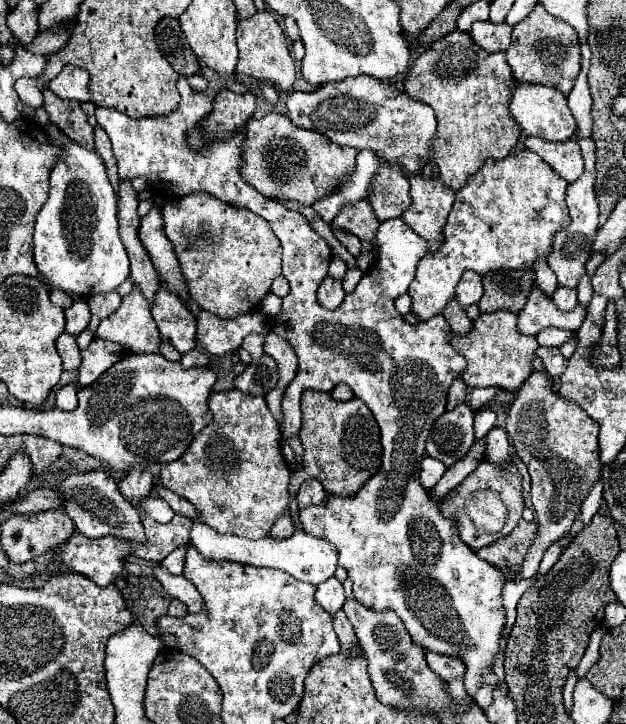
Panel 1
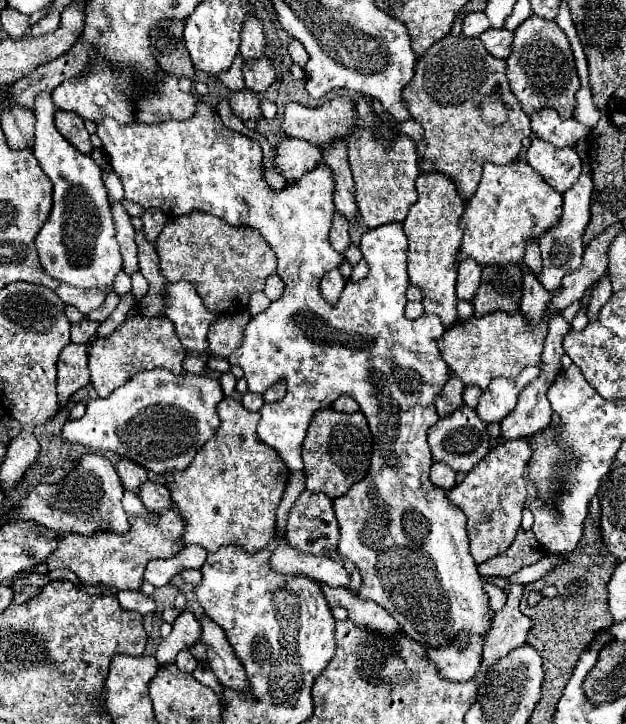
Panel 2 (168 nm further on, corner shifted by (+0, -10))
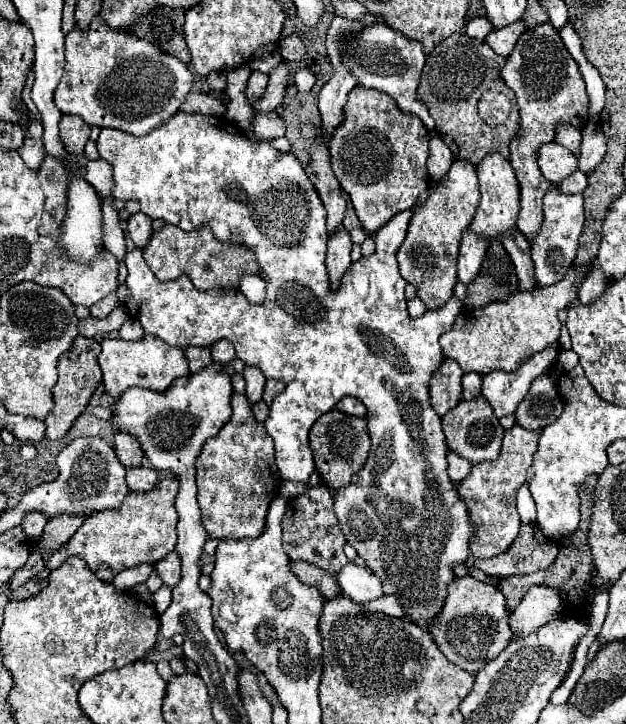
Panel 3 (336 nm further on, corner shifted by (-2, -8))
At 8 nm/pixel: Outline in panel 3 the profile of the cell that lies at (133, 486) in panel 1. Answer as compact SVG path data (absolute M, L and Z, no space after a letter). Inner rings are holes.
M116 431L114 433L114 449L116 449L116 455L120 459L120 463L130 469L130 467L140 467L142 465L142 447L138 443L138 439L130 433L122 433L122 431Z

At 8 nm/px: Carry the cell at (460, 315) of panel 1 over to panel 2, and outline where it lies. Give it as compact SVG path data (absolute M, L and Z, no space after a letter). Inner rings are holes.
M422 173L416 181L418 201L410 207L404 221L408 237L408 275L410 283L424 289L424 313L438 315L442 325L452 327L456 317L456 259L454 255L462 243L462 231L458 227L460 213L464 213L466 201L456 193L454 183L442 173Z

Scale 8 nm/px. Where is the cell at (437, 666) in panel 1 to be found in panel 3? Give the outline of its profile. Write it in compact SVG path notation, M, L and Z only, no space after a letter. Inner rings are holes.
M454 577L448 585L444 607L438 617L430 621L428 629L448 661L462 667L464 671L476 673L486 661L490 661L490 657L496 657L514 641L508 617L510 611L500 589L472 577Z

